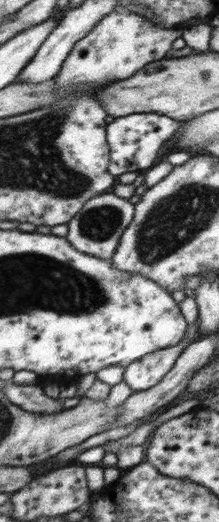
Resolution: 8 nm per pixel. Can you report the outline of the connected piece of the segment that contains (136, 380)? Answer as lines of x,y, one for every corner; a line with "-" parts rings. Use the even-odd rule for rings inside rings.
199,323
189,324
184,340
172,348
163,348
125,367
124,382
135,391
155,387
170,372
186,348
200,338

